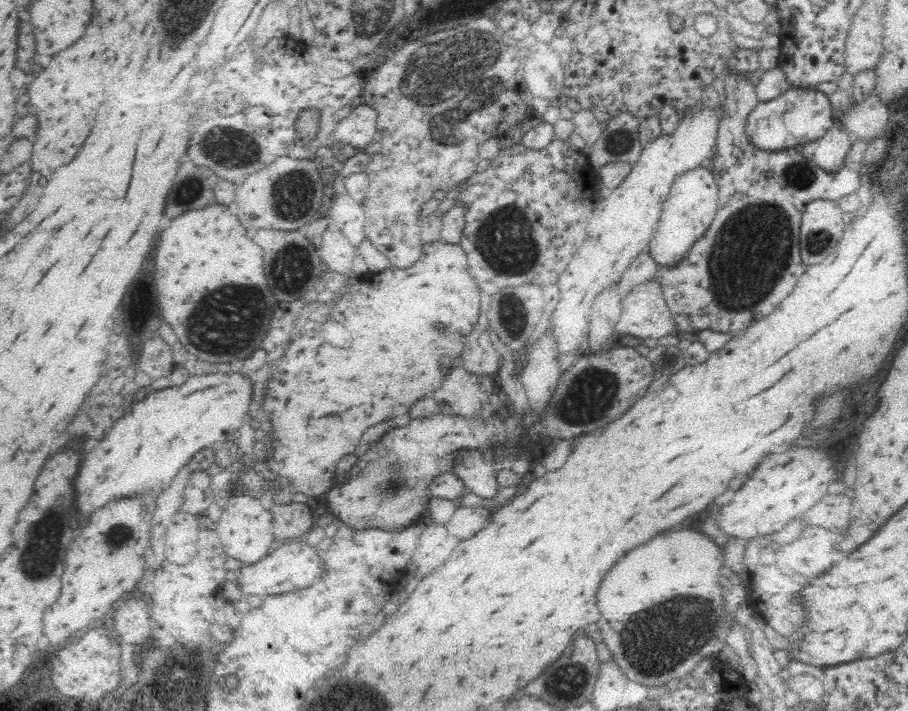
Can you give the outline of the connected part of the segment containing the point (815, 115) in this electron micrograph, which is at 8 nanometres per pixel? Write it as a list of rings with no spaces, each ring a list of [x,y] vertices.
[[[791,87],[780,97],[759,102],[758,106],[748,114],[744,131],[750,143],[761,150],[776,152],[798,147],[804,143],[822,138],[830,128],[841,124],[846,116],[832,108],[827,96],[826,88],[807,89],[805,87]]]

